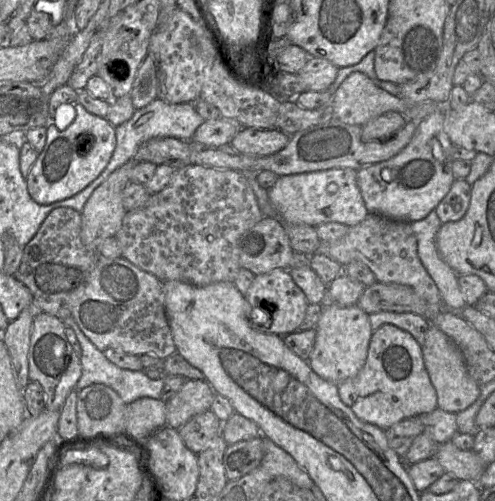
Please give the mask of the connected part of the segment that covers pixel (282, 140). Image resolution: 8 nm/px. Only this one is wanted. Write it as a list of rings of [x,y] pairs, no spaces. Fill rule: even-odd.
[[[242,128],[230,145],[242,154],[268,156],[281,151],[289,142],[289,136],[278,129]]]

